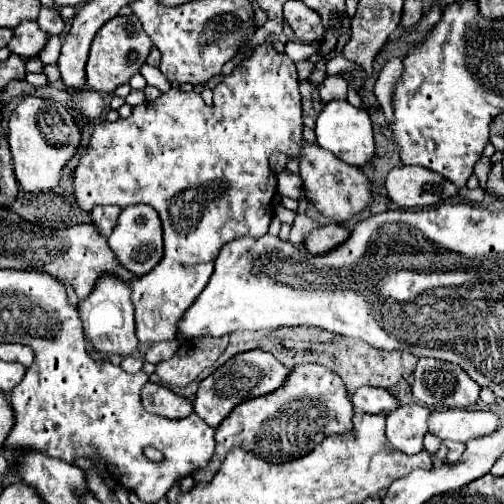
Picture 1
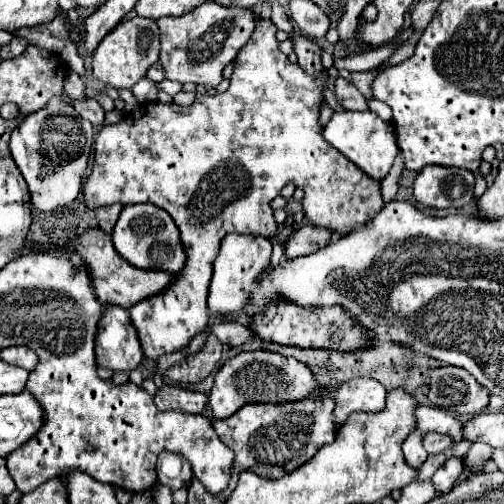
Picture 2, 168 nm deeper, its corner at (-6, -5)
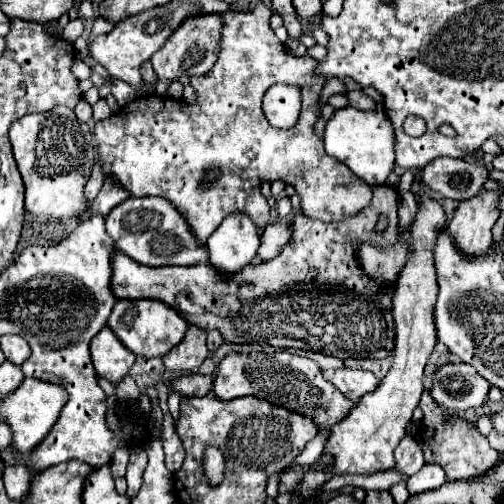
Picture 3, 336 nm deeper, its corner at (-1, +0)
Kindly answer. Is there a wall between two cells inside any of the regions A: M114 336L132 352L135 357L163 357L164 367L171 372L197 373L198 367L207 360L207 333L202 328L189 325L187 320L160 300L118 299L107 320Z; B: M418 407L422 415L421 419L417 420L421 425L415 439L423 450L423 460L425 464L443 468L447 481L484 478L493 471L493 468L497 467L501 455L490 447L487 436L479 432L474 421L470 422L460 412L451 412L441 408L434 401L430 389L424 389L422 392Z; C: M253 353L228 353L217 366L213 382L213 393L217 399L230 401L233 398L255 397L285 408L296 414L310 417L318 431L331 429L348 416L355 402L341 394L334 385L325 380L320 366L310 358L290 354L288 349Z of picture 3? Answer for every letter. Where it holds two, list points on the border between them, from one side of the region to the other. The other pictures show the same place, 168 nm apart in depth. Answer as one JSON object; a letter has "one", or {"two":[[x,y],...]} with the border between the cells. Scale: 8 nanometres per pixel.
{"A":{"two":[[189,325],[177,344],[163,357]]},"B":"one","C":"one"}

